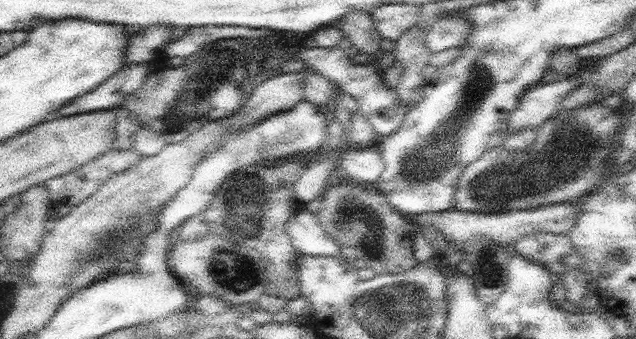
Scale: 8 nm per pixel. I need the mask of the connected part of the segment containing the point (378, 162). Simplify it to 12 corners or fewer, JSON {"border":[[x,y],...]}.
{"border":[[379,145],[350,146],[338,176],[369,185],[384,168]]}

